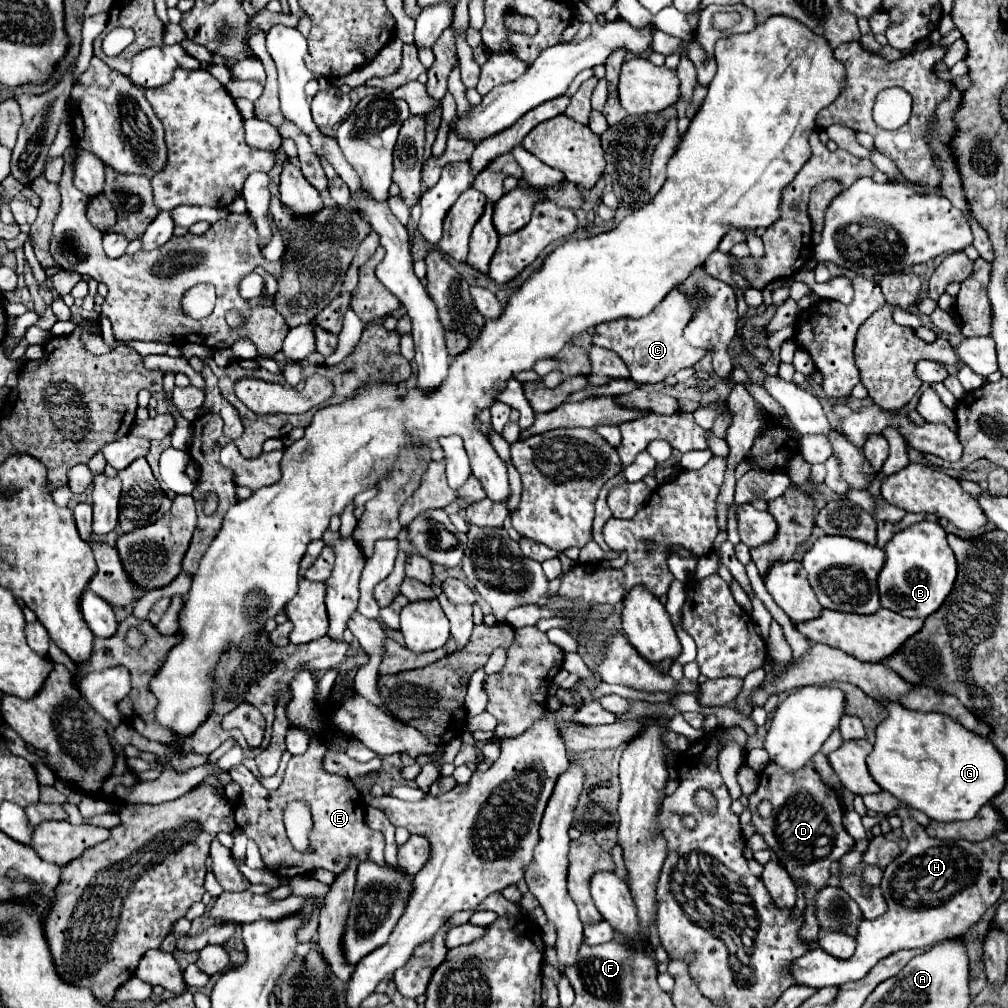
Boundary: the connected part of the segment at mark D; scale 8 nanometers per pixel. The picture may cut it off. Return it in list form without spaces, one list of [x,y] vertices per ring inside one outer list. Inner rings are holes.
[[[768,764],[760,772],[760,784],[756,792],[748,796],[748,810],[752,814],[752,824],[756,828],[756,834],[764,838],[764,842],[784,864],[788,874],[796,882],[804,884],[806,910],[804,910],[804,924],[798,934],[808,942],[816,940],[820,932],[820,924],[816,918],[816,896],[820,894],[820,890],[828,886],[830,866],[854,848],[854,838],[842,826],[844,810],[838,802],[836,792],[820,780],[820,774],[814,768],[806,766],[796,774],[788,774],[784,772],[784,768]],[[760,800],[770,800],[774,806],[772,816],[766,820],[756,814],[756,806]]]

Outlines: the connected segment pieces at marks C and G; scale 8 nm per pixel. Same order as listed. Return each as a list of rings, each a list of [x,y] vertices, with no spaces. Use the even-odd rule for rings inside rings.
[[[678,290],[668,292],[668,296],[644,318],[624,318],[608,324],[600,324],[593,335],[593,344],[616,352],[628,366],[630,376],[636,382],[662,382],[664,376],[676,374],[680,368],[694,366],[706,352],[690,346],[682,330],[688,324],[692,310],[688,308],[688,300]]]
[[[886,704],[890,716],[876,728],[876,742],[866,758],[876,784],[900,802],[938,822],[970,820],[1004,788],[1004,760],[984,736],[976,736],[952,718]]]

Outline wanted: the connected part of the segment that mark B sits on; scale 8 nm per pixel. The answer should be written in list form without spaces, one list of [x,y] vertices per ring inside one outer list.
[[[916,522],[892,536],[884,546],[886,562],[878,574],[880,604],[908,618],[930,616],[952,590],[956,578],[956,558],[946,542],[946,532],[938,522]]]

